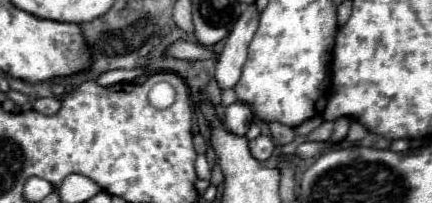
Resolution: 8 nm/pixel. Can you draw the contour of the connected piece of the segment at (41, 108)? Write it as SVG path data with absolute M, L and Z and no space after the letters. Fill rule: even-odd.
M43 97L43 99L35 101L35 109L43 115L53 115L59 111L59 107L61 107L61 103L57 97Z

